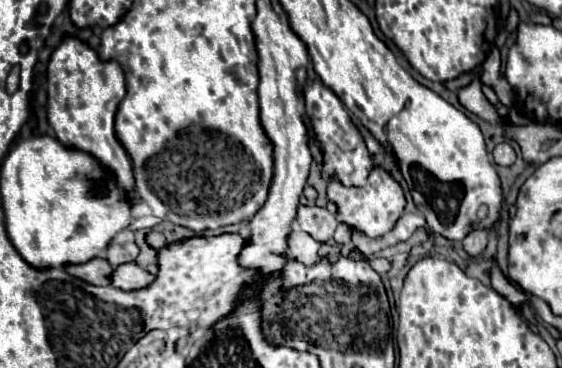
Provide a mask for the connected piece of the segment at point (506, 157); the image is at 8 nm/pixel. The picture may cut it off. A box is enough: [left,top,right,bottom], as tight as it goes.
[492,142,516,166]

